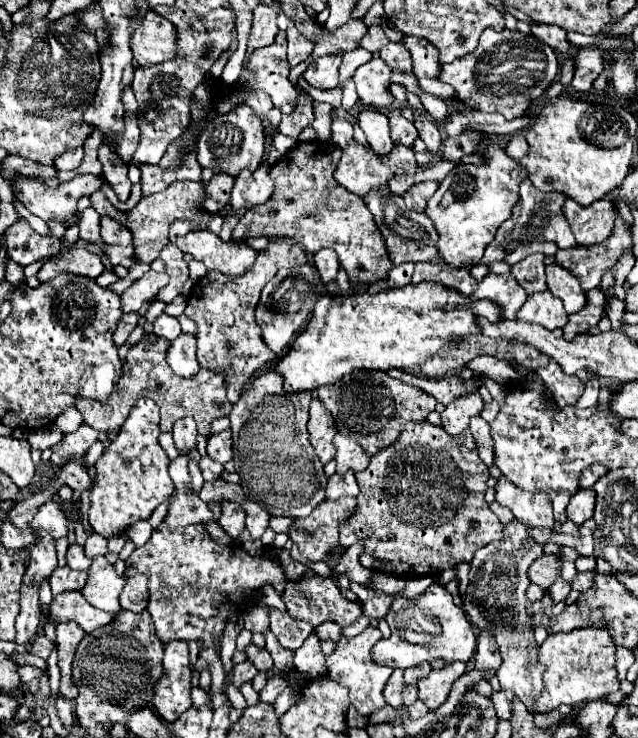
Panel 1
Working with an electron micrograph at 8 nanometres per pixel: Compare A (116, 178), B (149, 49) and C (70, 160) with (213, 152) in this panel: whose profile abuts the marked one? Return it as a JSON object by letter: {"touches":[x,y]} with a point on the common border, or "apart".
{"A":"apart","B":"apart","C":"apart"}

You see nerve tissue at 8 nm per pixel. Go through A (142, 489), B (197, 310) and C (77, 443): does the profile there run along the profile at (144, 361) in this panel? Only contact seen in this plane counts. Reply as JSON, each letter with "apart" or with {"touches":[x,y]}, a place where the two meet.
{"A":{"touches":[134,404]},"B":{"touches":[225,381]},"C":{"touches":[89,426]}}

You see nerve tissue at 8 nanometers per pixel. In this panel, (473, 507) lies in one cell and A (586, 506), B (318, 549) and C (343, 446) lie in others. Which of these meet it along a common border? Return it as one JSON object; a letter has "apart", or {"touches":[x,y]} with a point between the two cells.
{"A":"apart","B":{"touches":[345,522]},"C":{"touches":[365,467]}}

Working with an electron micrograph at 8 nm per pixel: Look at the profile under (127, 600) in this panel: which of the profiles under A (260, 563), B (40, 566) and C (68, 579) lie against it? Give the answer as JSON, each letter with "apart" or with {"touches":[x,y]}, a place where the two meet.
{"A":{"touches":[146,585]},"B":"apart","C":"apart"}

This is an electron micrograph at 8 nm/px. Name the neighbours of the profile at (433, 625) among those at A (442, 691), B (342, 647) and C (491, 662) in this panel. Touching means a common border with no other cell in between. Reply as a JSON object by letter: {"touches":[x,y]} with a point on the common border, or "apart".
{"A":{"touches":[456,660]},"B":{"touches":[374,660]},"C":{"touches":[476,644]}}

